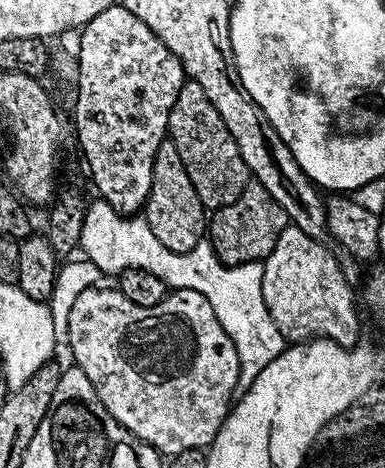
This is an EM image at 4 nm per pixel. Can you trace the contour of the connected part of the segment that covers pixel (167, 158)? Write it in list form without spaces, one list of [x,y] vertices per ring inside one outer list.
[[[168,139],[160,143],[156,151],[156,159],[152,167],[152,187],[144,206],[144,216],[148,227],[152,227],[152,235],[168,247],[168,251],[187,253],[204,240],[208,229],[208,210],[200,203],[200,195],[196,195],[196,187],[192,187],[192,179],[188,179],[188,171],[184,171],[184,159],[180,159],[180,151]]]

